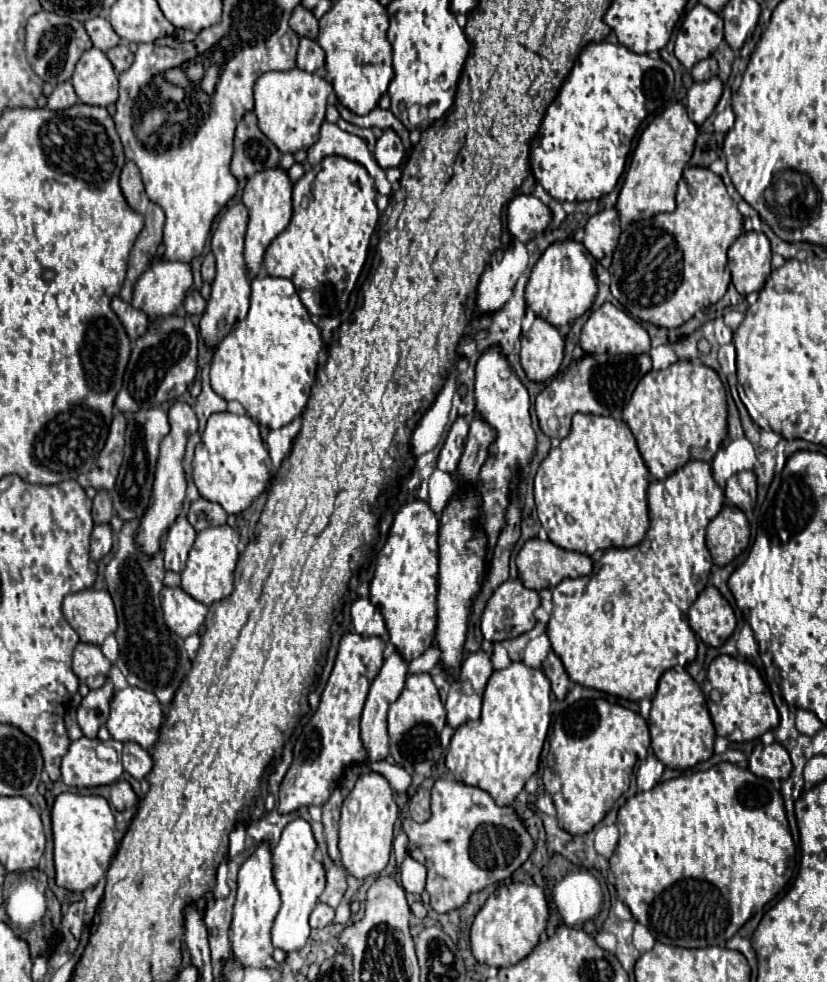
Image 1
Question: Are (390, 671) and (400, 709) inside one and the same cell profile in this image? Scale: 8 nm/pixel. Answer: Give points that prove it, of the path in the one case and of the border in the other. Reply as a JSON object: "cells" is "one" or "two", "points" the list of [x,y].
{"cells":"two","points":[[389,757],[389,706],[401,695],[408,675]]}

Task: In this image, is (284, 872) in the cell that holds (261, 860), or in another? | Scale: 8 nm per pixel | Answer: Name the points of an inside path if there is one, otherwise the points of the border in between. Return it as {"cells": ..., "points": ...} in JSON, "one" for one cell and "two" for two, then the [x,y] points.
{"cells":"two","points":[[272,849],[275,886],[277,886],[281,897],[281,907],[277,916],[275,916],[275,921],[271,928],[271,940],[274,949]]}

